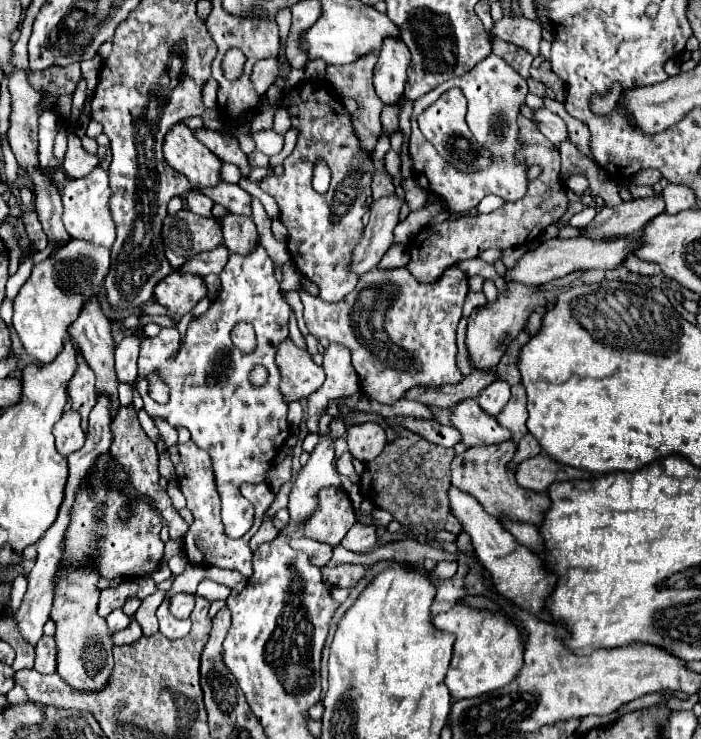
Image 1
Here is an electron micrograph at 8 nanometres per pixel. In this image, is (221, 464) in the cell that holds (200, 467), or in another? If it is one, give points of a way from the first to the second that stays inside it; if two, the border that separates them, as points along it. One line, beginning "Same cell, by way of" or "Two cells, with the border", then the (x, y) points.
Two cells, with the border (191, 441), (194, 441), (202, 450), (206, 450), (207, 455), (210, 455), (216, 488), (221, 500), (222, 519)

